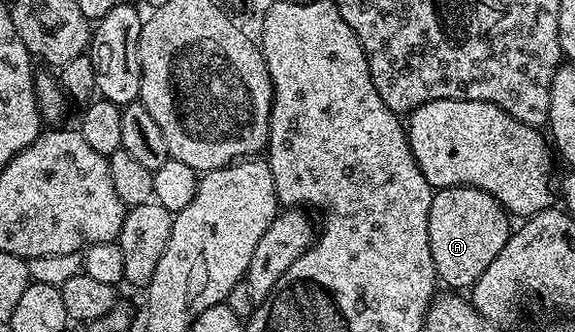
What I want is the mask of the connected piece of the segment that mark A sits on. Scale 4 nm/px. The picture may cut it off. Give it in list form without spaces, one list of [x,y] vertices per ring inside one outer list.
[[[441,187],[431,196],[429,205],[429,253],[433,253],[436,276],[448,283],[451,289],[470,289],[475,282],[493,265],[497,253],[505,249],[507,238],[511,236],[513,223],[508,212],[498,199],[476,187]]]

